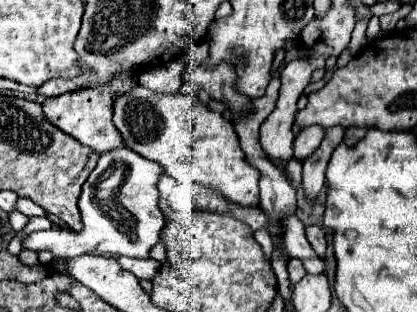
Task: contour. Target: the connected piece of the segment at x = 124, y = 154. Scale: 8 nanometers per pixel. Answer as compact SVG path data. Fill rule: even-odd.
M130 148L110 150L100 156L96 168L90 172L82 194L82 232L32 232L24 238L22 248L38 252L52 252L56 258L72 258L88 252L108 252L114 256L150 258L150 250L160 242L164 216L158 208L158 180L164 168L138 156Z

